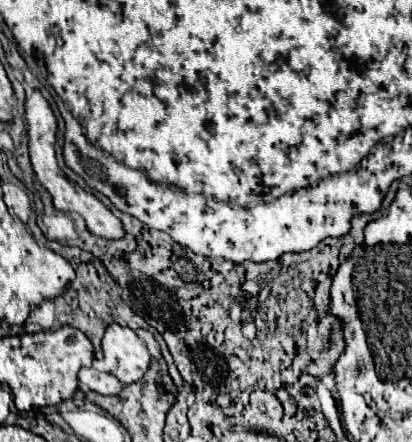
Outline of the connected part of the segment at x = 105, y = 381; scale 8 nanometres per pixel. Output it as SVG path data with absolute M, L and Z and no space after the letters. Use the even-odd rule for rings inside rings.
M93 366L91 368L81 368L79 370L79 382L93 390L93 392L99 392L99 394L107 394L107 396L113 396L113 394L119 394L123 384L109 372L99 372L95 370Z

